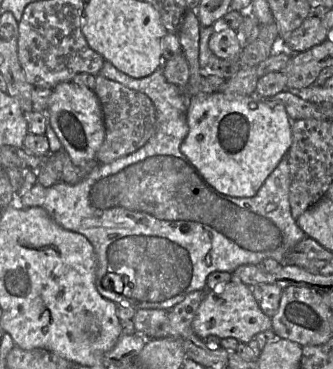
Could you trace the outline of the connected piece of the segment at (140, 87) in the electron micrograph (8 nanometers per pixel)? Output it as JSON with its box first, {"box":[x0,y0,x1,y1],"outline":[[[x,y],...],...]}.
{"box":[17,61,306,310],"outline":[[[105,61],[100,75],[107,79],[123,84],[129,89],[146,94],[153,102],[156,109],[155,132],[148,142],[137,151],[117,158],[112,162],[99,164],[88,176],[76,184],[58,182],[57,184],[44,187],[36,183],[30,190],[17,192],[20,196],[23,208],[42,207],[47,211],[51,218],[63,228],[77,232],[85,236],[92,244],[97,256],[96,288],[106,299],[116,303],[132,306],[138,309],[165,309],[171,310],[176,304],[181,302],[189,293],[197,290],[207,289],[206,280],[209,274],[215,271],[234,272],[241,265],[258,265],[265,259],[274,259],[281,265],[286,264],[288,253],[304,238],[306,234],[298,226],[297,221],[291,215],[289,202],[290,188],[290,167],[287,154],[281,159],[274,171],[265,180],[258,192],[253,197],[237,198],[218,192],[209,185],[193,167],[188,158],[181,151],[181,144],[188,134],[187,124],[188,95],[182,87],[169,83],[164,76],[163,62],[151,75],[144,78],[133,78],[118,70],[111,62]]]}

